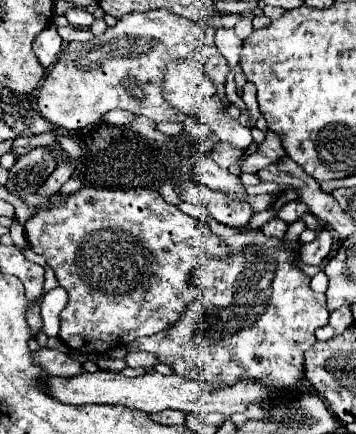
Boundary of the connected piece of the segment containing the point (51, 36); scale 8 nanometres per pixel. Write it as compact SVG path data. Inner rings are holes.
M50 24L36 36L34 52L36 52L38 60L44 62L44 68L48 68L48 66L54 64L56 56L60 54L60 50L62 50L62 38L60 38L56 26Z

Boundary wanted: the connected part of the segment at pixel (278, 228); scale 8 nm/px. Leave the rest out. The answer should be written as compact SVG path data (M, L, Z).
M272 218L272 220L268 220L260 230L262 230L266 236L270 236L270 238L282 238L282 236L286 234L286 230L288 230L288 224L282 222L280 218Z

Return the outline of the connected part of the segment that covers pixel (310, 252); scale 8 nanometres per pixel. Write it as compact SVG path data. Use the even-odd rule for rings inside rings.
M324 228L324 230L316 236L314 242L304 244L304 246L300 248L300 262L312 264L312 266L320 266L320 264L328 258L330 250L332 250L332 236L330 236L330 232Z

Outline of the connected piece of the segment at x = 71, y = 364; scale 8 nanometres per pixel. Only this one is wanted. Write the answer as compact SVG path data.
M40 348L40 350L34 352L32 364L40 366L44 372L48 372L52 376L76 376L76 374L82 374L80 362L76 362L74 358L66 356L60 350Z

